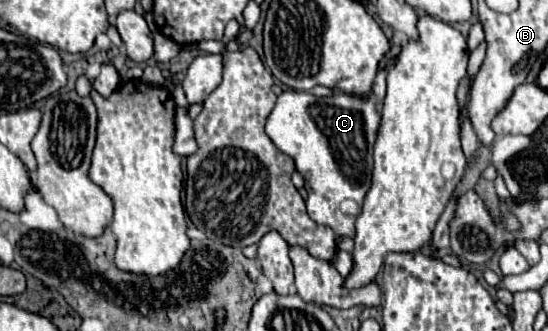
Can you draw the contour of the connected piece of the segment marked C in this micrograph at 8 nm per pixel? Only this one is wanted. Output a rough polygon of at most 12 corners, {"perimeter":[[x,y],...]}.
{"perimeter":[[286,90],[266,134],[338,238],[370,190],[372,96]]}

